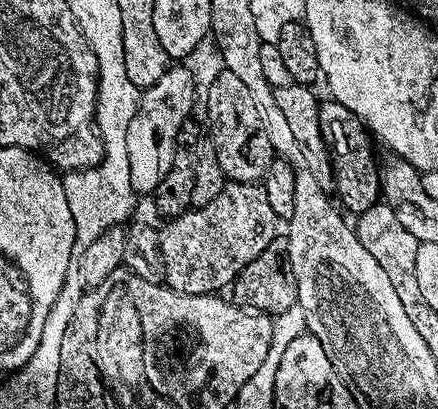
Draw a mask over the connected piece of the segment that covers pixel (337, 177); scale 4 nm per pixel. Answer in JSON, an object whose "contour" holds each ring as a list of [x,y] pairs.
{"contour":[[[334,101],[320,102],[319,124],[324,136],[329,140],[333,191],[337,196],[338,206],[344,212],[352,211],[352,216],[357,217],[381,199],[380,168],[377,166],[377,159],[375,163],[375,151],[371,148],[372,136],[362,119],[357,118],[349,109],[345,109],[345,105]]]}

